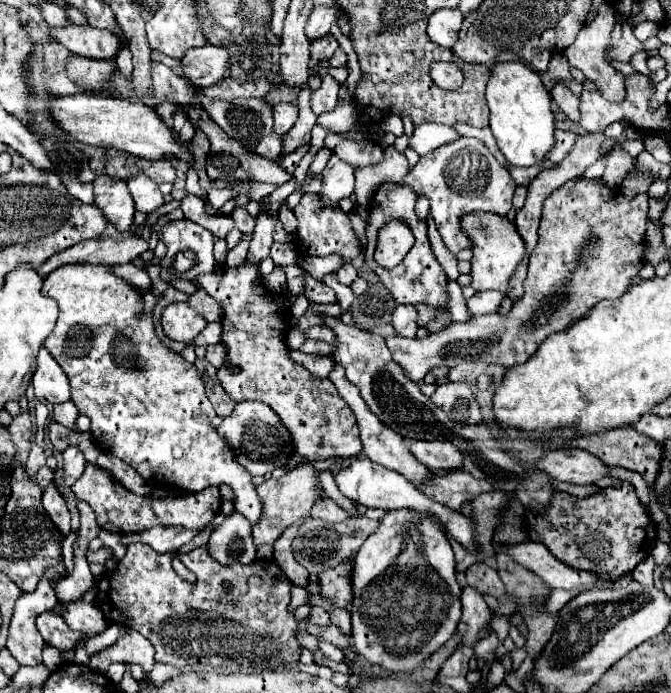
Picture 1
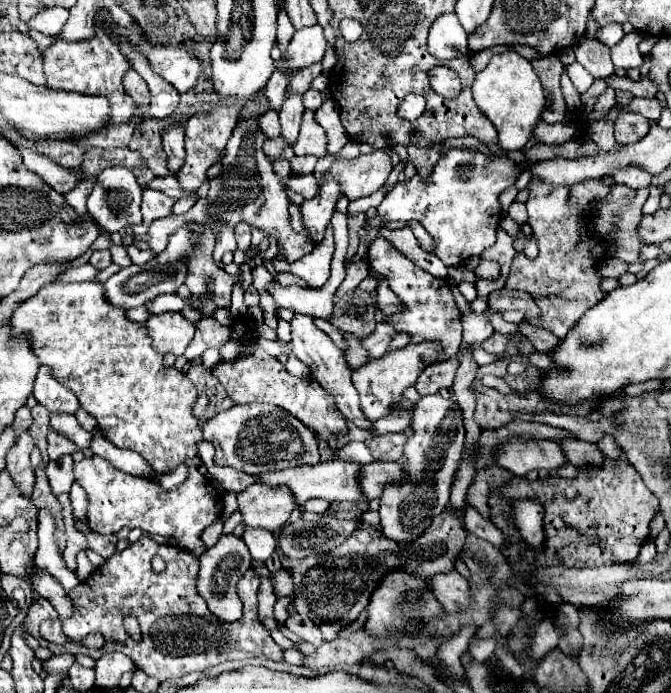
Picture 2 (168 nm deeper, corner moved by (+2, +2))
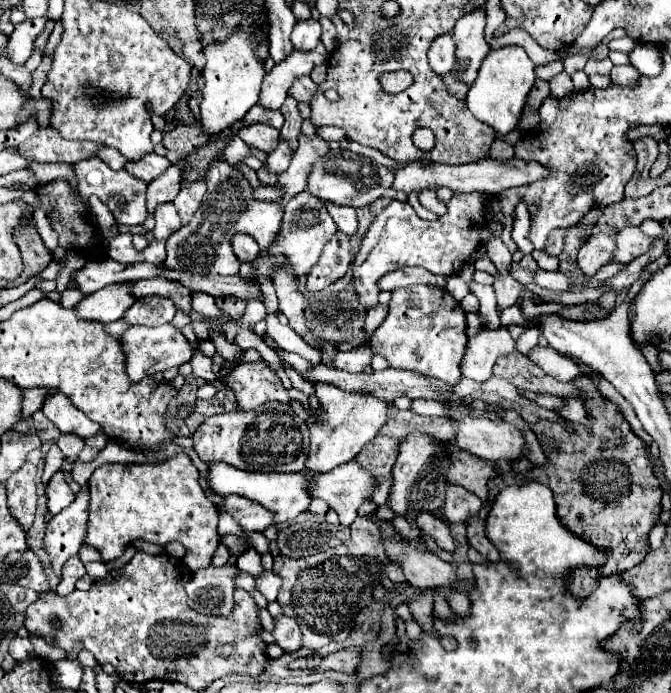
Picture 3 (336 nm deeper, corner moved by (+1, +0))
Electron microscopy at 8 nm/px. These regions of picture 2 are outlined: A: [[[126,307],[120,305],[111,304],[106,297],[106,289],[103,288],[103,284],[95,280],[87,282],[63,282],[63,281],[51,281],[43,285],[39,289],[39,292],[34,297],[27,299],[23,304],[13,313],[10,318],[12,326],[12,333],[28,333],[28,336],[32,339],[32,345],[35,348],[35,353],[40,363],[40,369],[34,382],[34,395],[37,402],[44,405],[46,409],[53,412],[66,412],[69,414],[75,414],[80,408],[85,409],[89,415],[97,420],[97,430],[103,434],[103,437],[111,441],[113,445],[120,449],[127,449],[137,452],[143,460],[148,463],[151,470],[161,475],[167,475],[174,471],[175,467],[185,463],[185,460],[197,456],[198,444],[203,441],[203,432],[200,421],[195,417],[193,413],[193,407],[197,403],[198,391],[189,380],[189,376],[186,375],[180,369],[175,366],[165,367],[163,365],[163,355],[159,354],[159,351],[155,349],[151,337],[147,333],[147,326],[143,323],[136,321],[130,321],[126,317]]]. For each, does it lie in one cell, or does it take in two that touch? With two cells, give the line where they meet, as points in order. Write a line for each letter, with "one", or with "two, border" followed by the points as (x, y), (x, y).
A: two, border (40, 366), (44, 364), (49, 367), (51, 373), (72, 390), (80, 407)

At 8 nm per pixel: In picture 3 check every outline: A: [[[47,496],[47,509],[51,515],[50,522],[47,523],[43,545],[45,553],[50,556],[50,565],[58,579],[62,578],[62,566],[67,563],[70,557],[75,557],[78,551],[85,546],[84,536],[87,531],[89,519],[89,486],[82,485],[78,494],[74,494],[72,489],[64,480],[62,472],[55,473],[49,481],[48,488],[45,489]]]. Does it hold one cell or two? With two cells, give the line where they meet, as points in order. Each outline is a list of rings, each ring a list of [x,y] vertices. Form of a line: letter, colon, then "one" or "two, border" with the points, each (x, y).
A: two, border (76, 495), (69, 505), (52, 515)

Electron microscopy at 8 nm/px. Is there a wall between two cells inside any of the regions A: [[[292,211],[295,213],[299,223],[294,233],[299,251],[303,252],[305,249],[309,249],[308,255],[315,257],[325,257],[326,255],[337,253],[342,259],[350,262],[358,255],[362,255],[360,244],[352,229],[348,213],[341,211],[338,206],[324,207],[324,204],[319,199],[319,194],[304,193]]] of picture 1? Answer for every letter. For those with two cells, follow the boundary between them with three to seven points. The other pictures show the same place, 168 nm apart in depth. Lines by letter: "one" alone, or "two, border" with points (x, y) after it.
A: one

